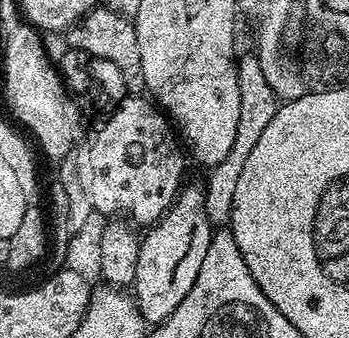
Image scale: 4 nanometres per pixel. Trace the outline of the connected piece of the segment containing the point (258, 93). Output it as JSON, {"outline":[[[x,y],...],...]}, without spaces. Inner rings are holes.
{"outline":[[[242,52],[239,54],[237,85],[240,86],[240,116],[237,126],[235,144],[232,145],[231,152],[228,153],[220,164],[209,168],[206,183],[203,184],[205,193],[205,212],[208,213],[211,226],[225,226],[230,219],[232,201],[235,200],[236,186],[240,179],[241,170],[248,161],[248,154],[252,153],[253,146],[260,141],[260,136],[264,133],[265,126],[275,117],[280,106],[280,100],[268,81],[265,80],[263,67],[255,52]]]}

